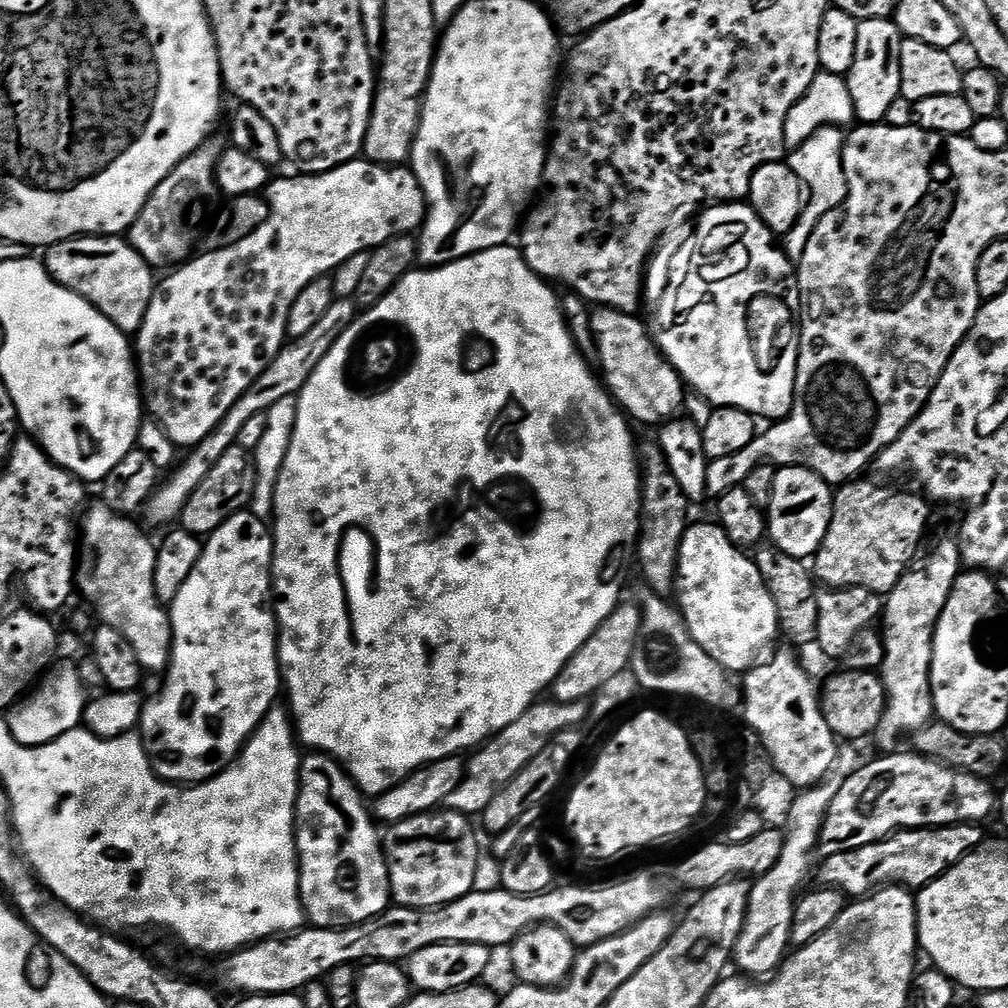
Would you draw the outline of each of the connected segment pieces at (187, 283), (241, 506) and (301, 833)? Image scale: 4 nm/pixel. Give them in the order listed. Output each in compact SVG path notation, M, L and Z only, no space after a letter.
M357 158L338 166L329 172L317 172L315 174L292 174L285 180L273 179L266 188L266 199L268 202L268 217L258 230L246 234L234 246L219 248L213 252L204 250L199 254L193 255L187 262L179 265L175 270L169 271L165 280L161 279L156 286L156 293L152 296L150 310L146 310L146 318L142 322L139 332L134 336L134 352L138 357L138 375L140 377L140 387L142 389L142 404L146 409L147 415L156 420L162 430L180 450L190 450L202 438L206 438L230 414L230 406L258 382L262 375L262 370L278 358L278 354L283 350L286 341L289 339L288 319L290 318L290 306L294 306L294 298L310 286L312 280L317 280L320 276L327 276L335 272L346 258L354 258L354 254L371 252L372 249L382 246L388 240L393 240L395 236L412 234L423 225L426 215L426 205L424 203L424 191L420 189L420 183L411 167L408 166L385 166L382 164L373 164L371 160Z
M239 446L226 450L221 460L210 469L210 474L202 478L198 490L190 494L179 518L179 527L201 538L211 536L218 526L222 526L222 522L234 518L234 514L245 511L251 505L255 485L256 462L253 453Z
M309 751L300 762L300 793L296 799L296 855L300 866L300 901L304 903L304 915L318 928L349 928L355 924L366 922L378 914L382 914L390 907L390 893L388 891L388 862L382 847L382 836L374 823L373 813L366 805L362 795L352 777L335 758L322 752Z

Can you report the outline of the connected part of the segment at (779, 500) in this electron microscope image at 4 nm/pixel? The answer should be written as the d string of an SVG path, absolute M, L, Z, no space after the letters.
M777 467L774 494L766 509L767 535L771 543L799 560L815 557L822 538L826 538L826 530L830 530L833 495L833 489L817 472L809 468Z

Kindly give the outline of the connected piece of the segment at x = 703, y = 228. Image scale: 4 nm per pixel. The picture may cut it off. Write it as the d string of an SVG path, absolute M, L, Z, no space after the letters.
M729 202L726 204L713 204L705 207L699 213L700 221L696 224L696 233L689 238L681 250L680 264L684 267L686 275L692 279L692 284L676 284L665 296L660 296L652 304L652 320L650 319L650 331L656 340L660 352L674 366L676 373L682 377L685 385L692 388L704 400L709 400L712 408L737 408L746 410L752 416L763 418L768 422L785 420L792 413L794 402L794 390L796 389L796 367L798 366L798 354L800 353L800 326L802 323L802 304L799 299L791 300L784 296L779 300L776 296L767 296L764 292L793 292L798 288L798 268L778 243L777 233L762 222L762 218L748 202Z

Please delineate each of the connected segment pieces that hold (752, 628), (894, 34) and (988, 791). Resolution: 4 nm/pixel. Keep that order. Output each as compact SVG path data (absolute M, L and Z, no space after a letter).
M689 523L678 554L675 595L680 596L678 607L694 642L698 642L698 646L702 646L702 650L706 650L706 654L710 654L710 658L714 658L714 662L718 662L729 673L747 672L757 663L756 655L780 632L774 598L770 598L770 590L764 585L755 559L745 549L737 548L719 523Z
M895 19L861 20L858 23L858 47L854 49L854 66L850 66L848 89L854 98L856 120L860 124L878 124L886 118L894 98L898 98L902 86L900 65L900 28Z
M912 750L900 751L880 754L884 756L870 761L869 764L868 761L861 763L856 772L850 774L846 782L842 782L838 794L834 794L834 802L830 802L830 810L820 831L818 848L824 856L833 856L846 850L858 850L862 846L885 840L894 832L910 828L949 828L952 824L984 822L980 820L997 811L997 789L992 789L983 775L952 768L929 756L918 756Z

